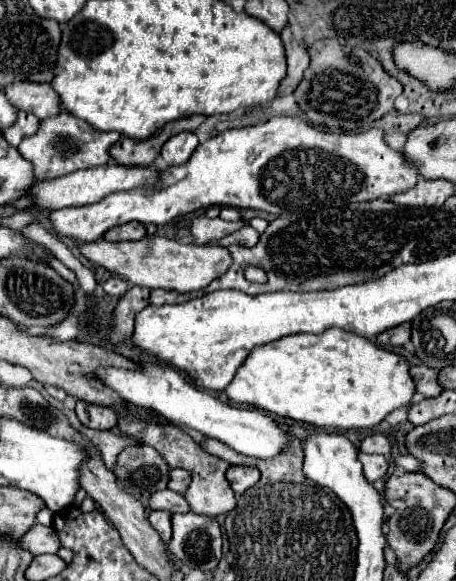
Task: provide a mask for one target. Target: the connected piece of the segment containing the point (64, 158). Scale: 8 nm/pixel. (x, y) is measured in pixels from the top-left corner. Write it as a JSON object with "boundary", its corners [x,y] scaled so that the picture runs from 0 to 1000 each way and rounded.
{"boundary":[[[134,191],[134,198],[94,205],[86,225],[68,239],[50,239],[42,250],[42,263],[64,274],[77,287],[77,312],[103,312],[103,308],[125,308],[147,298],[173,294],[173,291],[195,291],[213,284],[235,284],[239,281],[239,253],[261,239],[261,229],[226,229],[204,222],[195,212],[182,205]]]}

